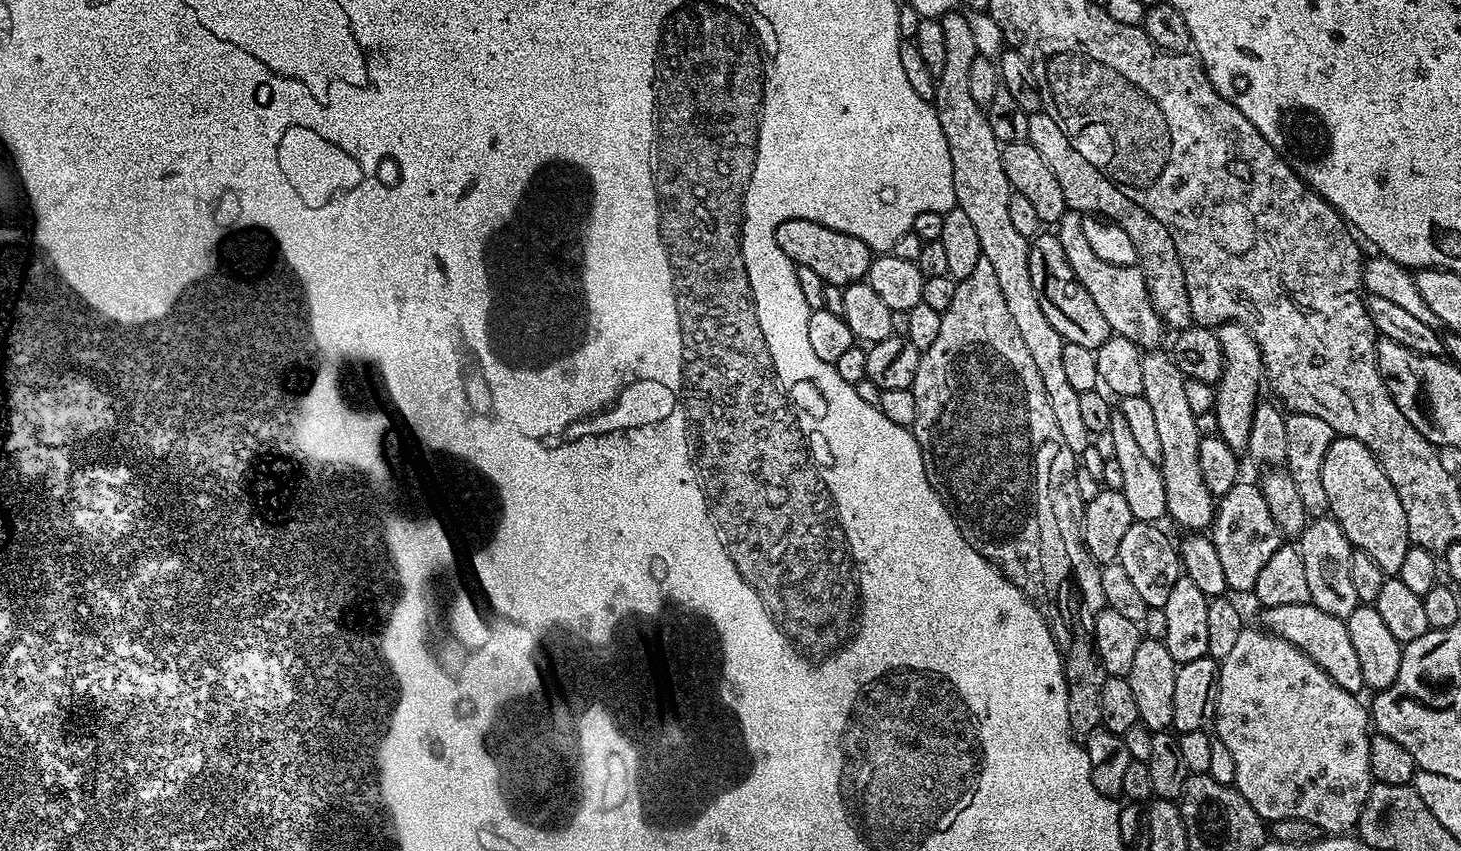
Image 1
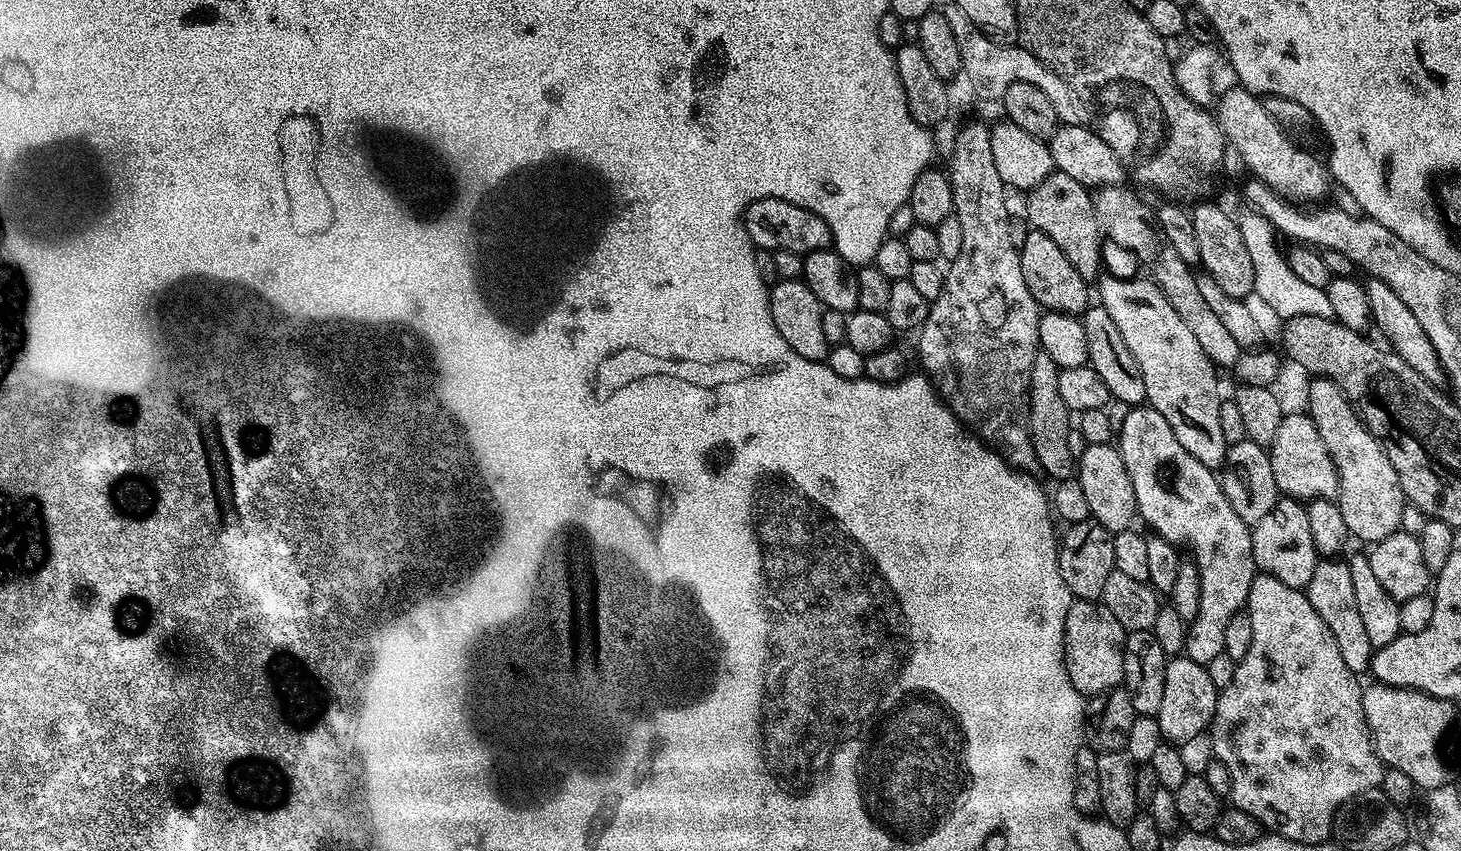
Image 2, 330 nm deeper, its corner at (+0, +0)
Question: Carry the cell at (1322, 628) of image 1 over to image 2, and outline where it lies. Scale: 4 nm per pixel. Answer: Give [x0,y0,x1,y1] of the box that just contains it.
[1306,558,1374,674]

